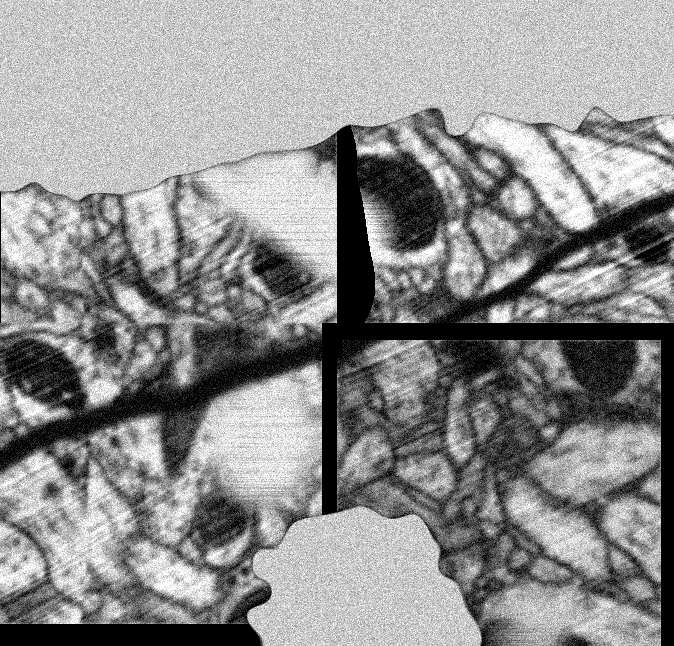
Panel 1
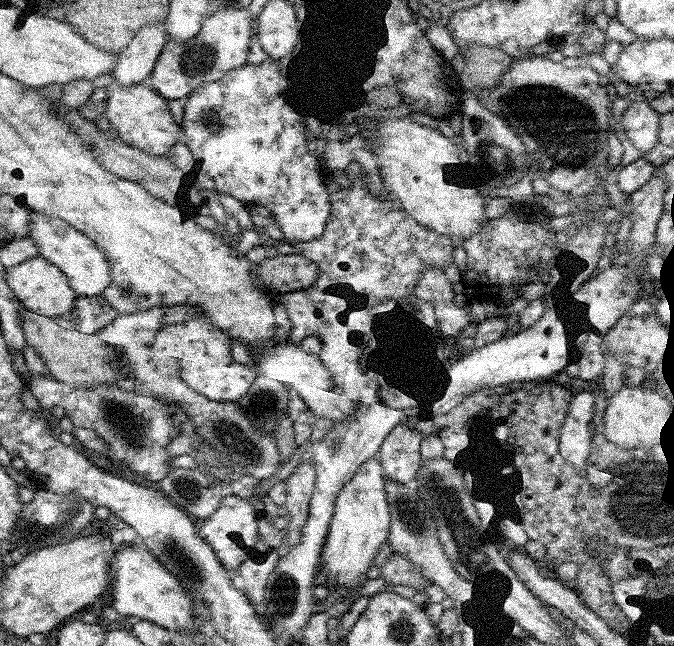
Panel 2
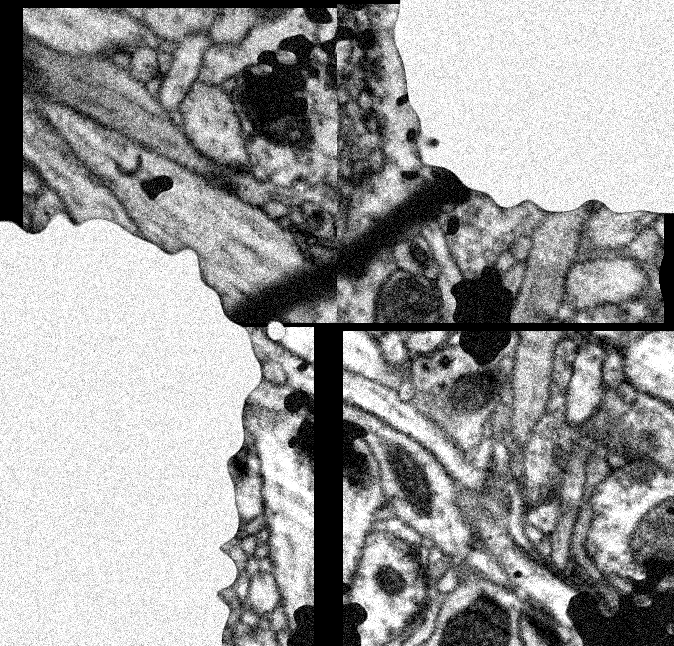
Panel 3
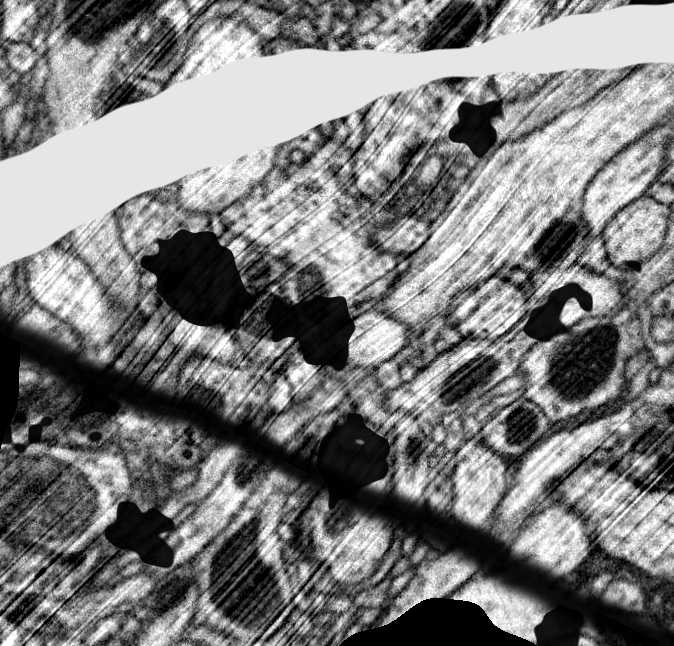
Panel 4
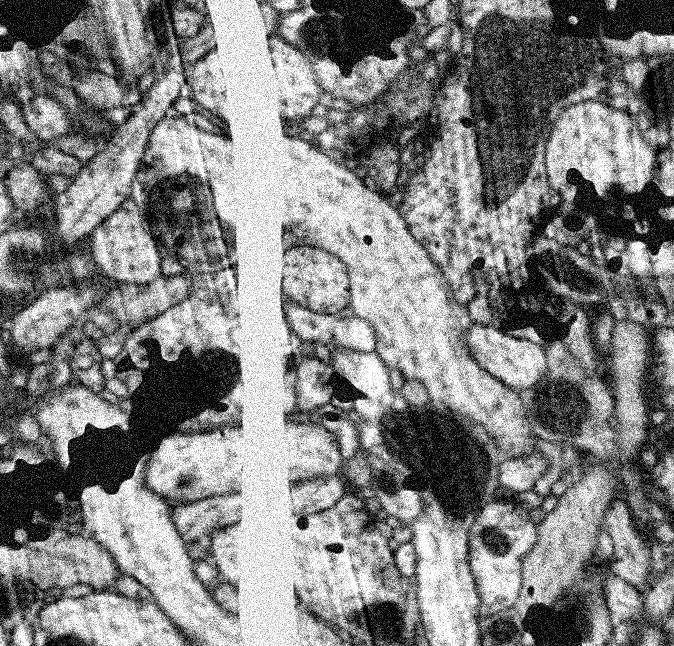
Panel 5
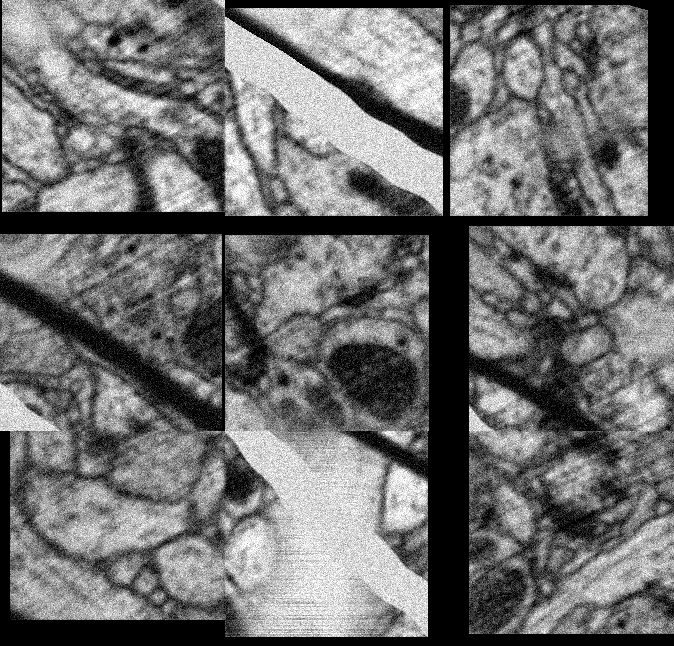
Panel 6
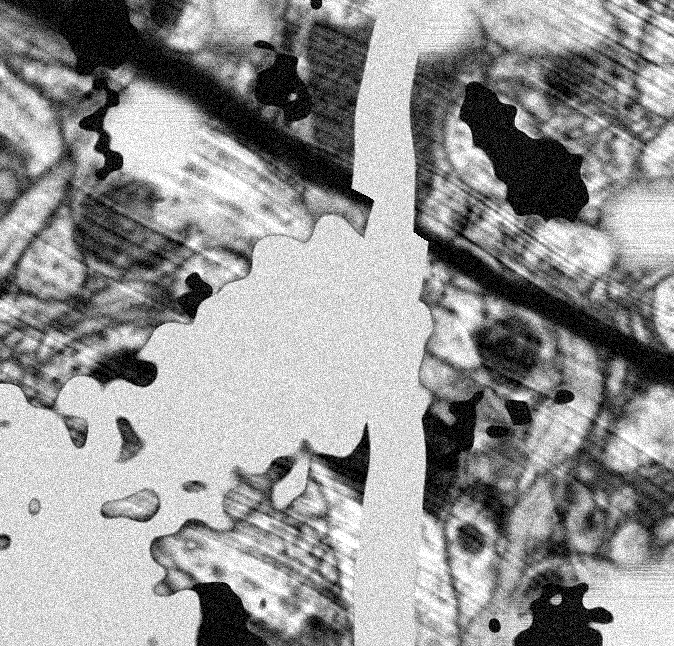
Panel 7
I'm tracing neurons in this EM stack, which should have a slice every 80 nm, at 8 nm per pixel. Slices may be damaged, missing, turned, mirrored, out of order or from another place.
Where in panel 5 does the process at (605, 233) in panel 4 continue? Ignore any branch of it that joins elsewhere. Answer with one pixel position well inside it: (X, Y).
(122, 248)

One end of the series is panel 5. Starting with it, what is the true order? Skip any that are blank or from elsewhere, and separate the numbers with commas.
5, 7, 1, 3, 4, 2, 6

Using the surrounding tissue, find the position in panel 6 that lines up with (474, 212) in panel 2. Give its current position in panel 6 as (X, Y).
(551, 448)

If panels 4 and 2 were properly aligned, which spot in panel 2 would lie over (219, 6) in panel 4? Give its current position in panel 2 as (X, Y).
(437, 130)

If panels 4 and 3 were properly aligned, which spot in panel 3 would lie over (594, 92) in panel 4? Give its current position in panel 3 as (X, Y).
(141, 140)

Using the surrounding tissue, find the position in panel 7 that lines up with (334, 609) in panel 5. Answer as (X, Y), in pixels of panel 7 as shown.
(274, 623)

